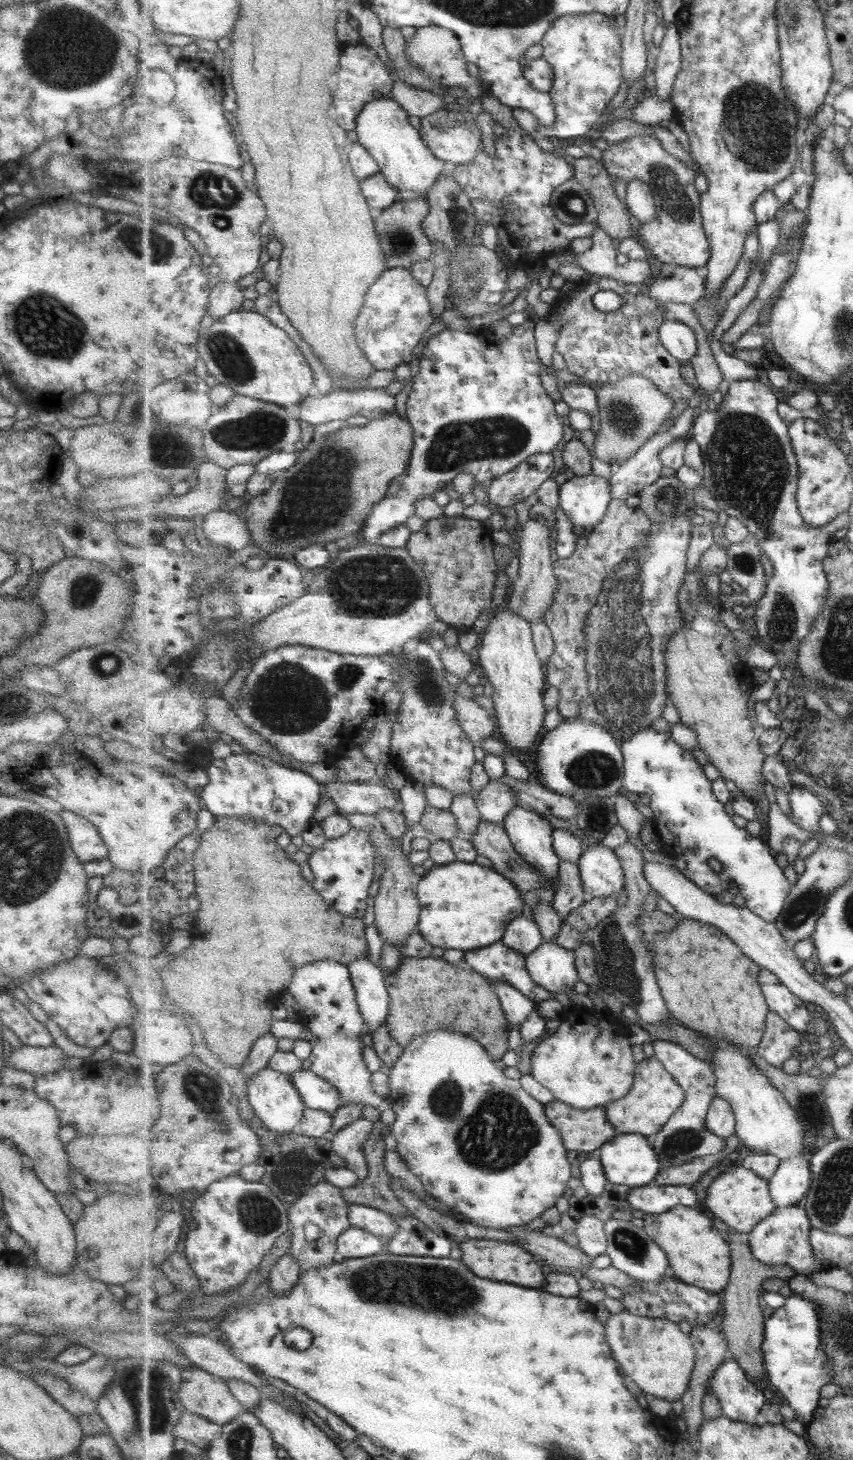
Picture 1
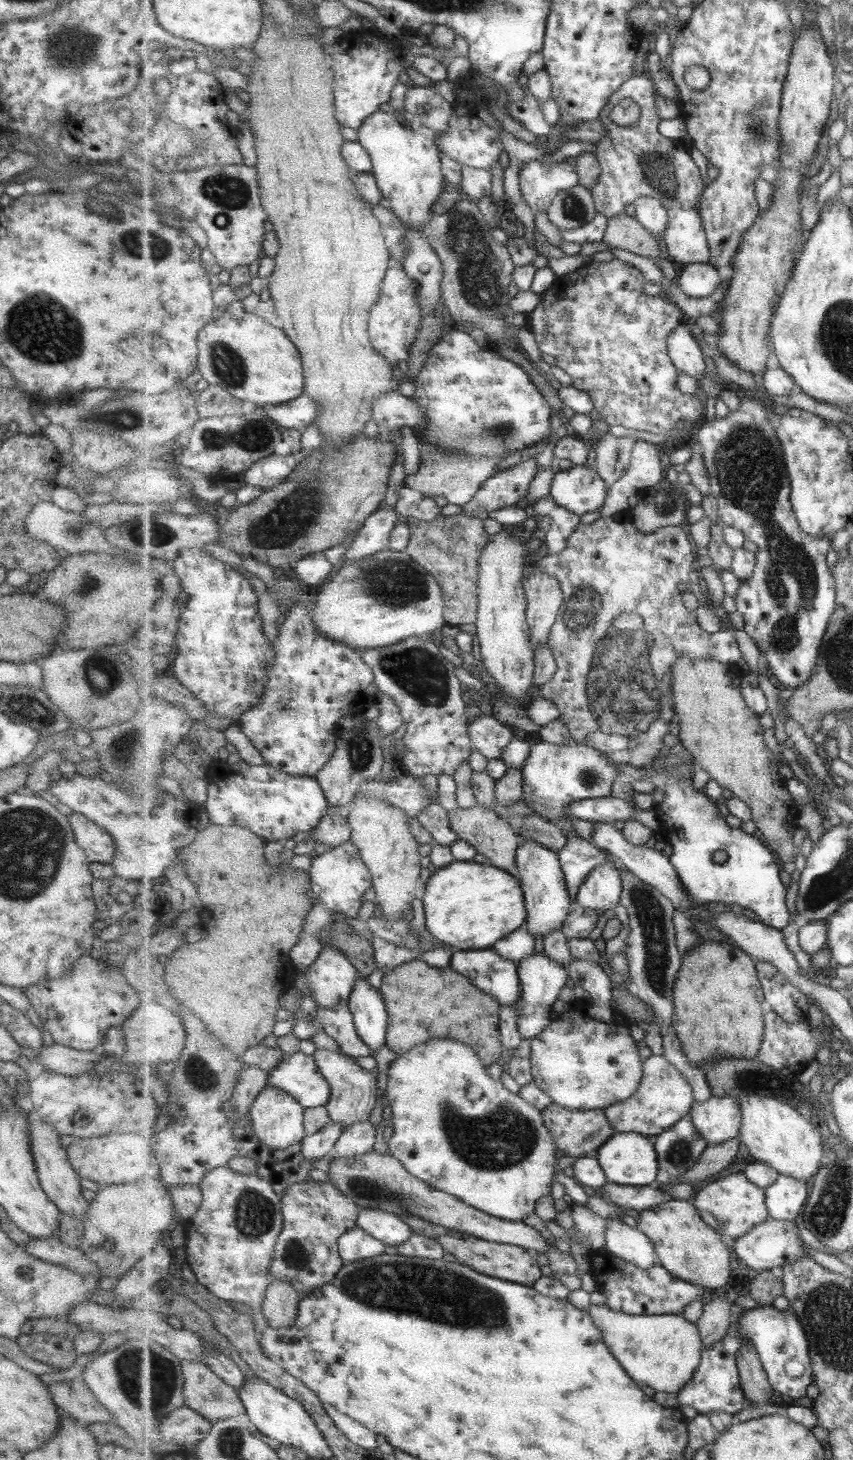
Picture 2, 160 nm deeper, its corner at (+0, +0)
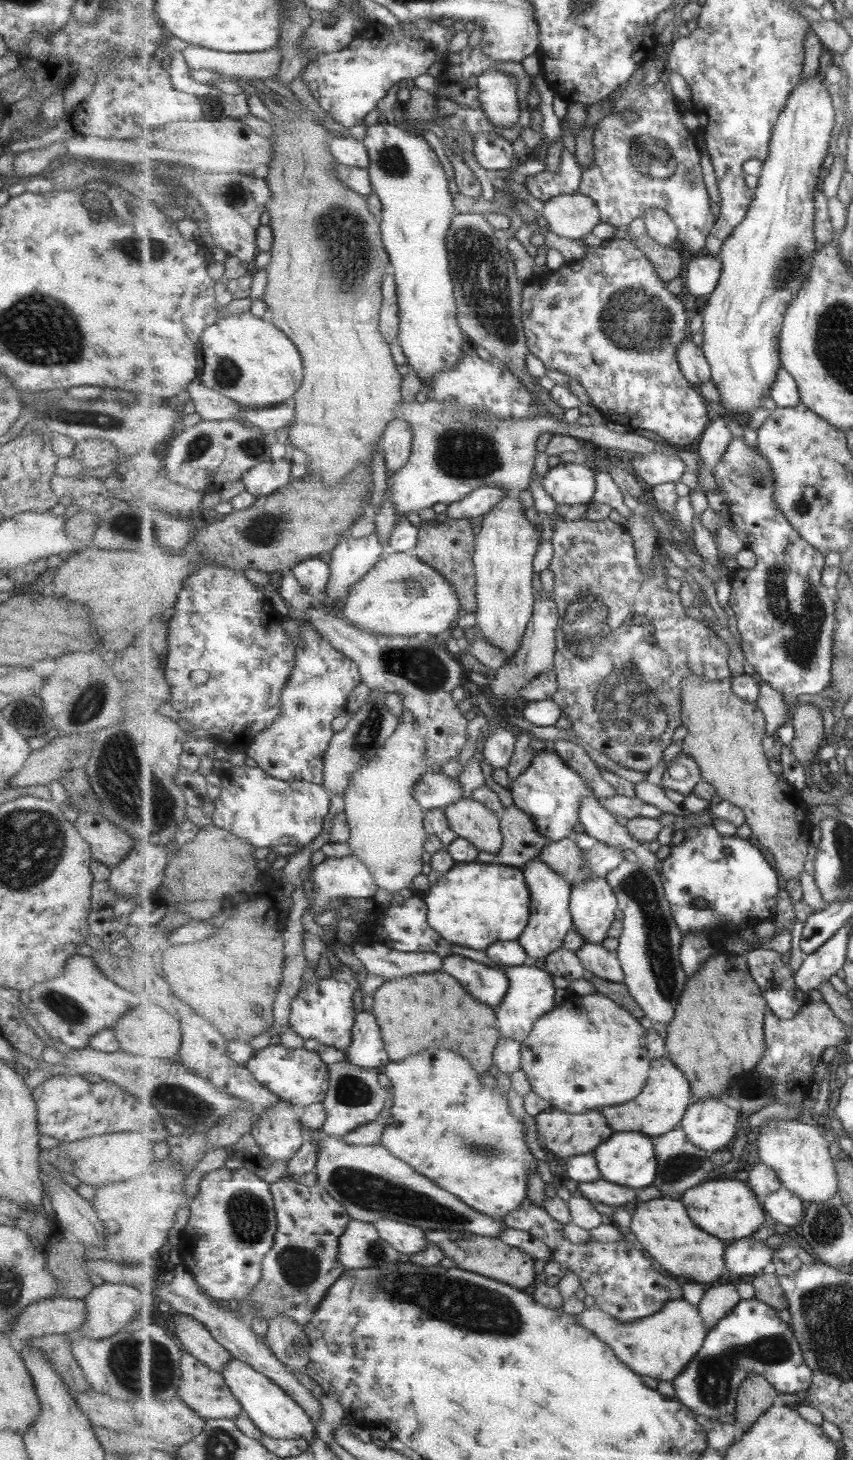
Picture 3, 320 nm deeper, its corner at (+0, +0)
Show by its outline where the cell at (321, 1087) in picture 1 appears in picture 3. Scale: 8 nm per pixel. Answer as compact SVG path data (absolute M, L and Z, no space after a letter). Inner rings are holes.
M283 1044L268 1045L255 1051L245 1066L265 1088L278 1094L283 1100L305 1108L315 1103L322 1103L330 1089L330 1065L316 1051L305 1047L289 1048Z

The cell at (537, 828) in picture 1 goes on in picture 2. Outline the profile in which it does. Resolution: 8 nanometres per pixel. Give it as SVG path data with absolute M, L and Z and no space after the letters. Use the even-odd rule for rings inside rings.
M522 841L516 857L520 881L526 897L528 925L526 929L533 938L545 938L554 930L562 930L572 908L572 899L568 892L568 882L560 862L560 854L543 847L535 841Z

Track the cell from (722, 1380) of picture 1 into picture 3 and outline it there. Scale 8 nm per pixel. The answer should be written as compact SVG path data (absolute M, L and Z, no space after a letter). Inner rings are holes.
M755 1298L743 1299L729 1316L725 1316L715 1329L708 1332L705 1345L697 1356L688 1362L688 1368L680 1377L672 1382L676 1391L675 1398L685 1403L693 1412L709 1419L721 1416L734 1416L738 1405L738 1395L743 1378L761 1375L774 1387L776 1393L795 1395L797 1392L808 1391L813 1384L813 1370L804 1358L804 1351L797 1341L793 1328L785 1324L777 1310L769 1303Z

